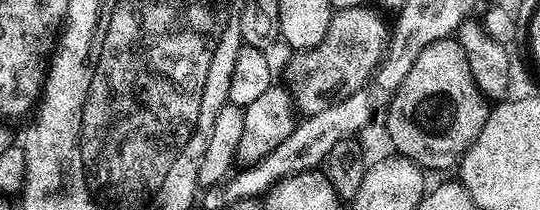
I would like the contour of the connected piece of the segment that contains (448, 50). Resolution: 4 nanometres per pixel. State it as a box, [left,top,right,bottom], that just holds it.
[387,39,489,169]

